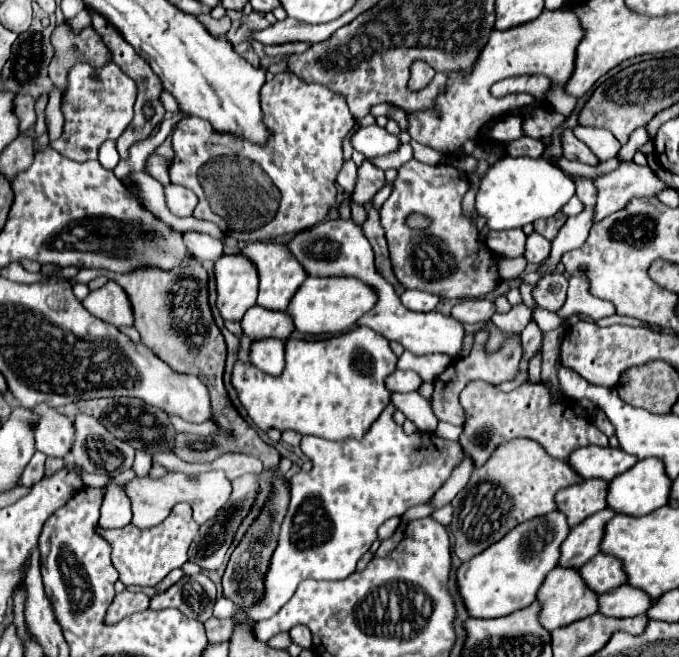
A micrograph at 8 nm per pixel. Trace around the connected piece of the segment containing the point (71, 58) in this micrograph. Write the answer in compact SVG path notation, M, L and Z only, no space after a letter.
M68 20L60 22L54 28L52 46L54 46L54 58L50 62L48 76L60 90L66 88L66 74L76 62L88 62L90 66L99 68L112 60L102 37L92 26L74 32L68 26Z

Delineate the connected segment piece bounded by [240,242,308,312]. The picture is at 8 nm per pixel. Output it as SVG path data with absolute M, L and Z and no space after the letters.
M254 242L248 244L246 248L240 250L242 256L246 256L248 260L252 260L252 264L258 270L258 278L260 278L260 292L258 292L258 300L256 304L266 308L266 310L276 310L276 312L284 312L292 300L292 296L296 294L296 290L300 288L300 284L308 278L308 274L304 272L304 268L298 264L298 260L288 252L288 248L284 244L264 244L264 242Z

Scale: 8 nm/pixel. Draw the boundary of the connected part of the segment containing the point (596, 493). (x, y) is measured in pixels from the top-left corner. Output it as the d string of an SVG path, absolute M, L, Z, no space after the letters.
M584 480L556 494L556 510L562 510L570 528L578 526L584 518L606 508L606 488L604 480Z

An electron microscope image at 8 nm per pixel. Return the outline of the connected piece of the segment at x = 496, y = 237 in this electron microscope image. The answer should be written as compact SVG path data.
M512 228L506 232L490 232L486 238L486 246L504 258L524 256L526 234L520 228Z

